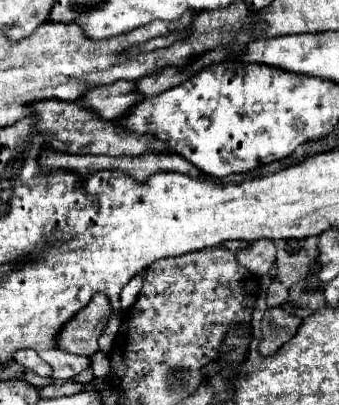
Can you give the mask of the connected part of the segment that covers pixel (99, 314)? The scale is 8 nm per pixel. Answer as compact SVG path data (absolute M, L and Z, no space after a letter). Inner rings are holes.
M96 293L90 303L80 309L56 335L56 347L64 353L90 357L98 351L98 337L104 333L112 313L110 299Z

